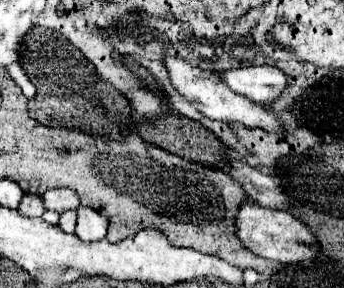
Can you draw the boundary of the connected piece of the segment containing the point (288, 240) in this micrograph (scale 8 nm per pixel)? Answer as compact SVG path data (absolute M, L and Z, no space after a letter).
M246 201L238 205L234 223L236 223L236 237L242 241L246 249L250 249L258 257L274 259L280 263L302 263L302 261L312 261L314 255L318 253L318 249L314 249L316 239L310 233L310 229L286 211L266 209L254 201Z

